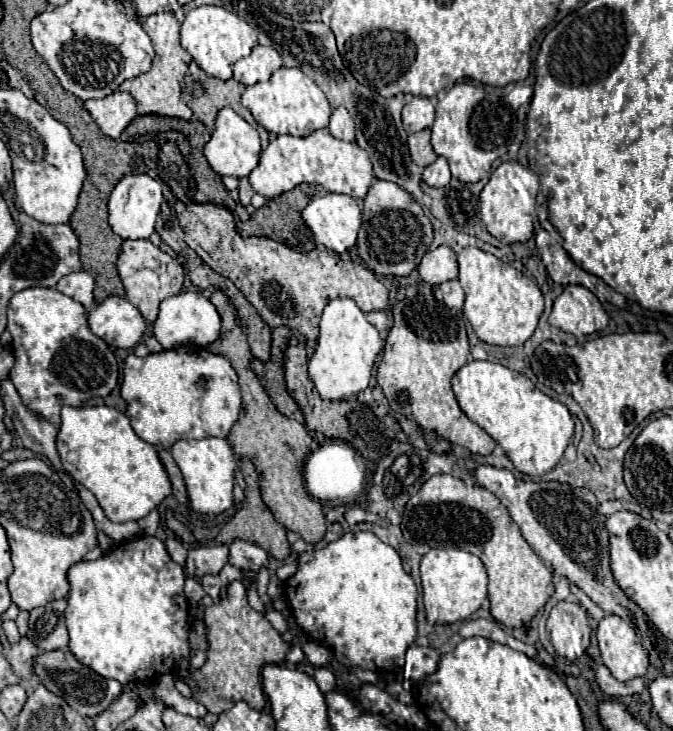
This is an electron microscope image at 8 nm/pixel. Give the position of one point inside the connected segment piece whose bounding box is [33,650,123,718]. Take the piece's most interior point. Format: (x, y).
(86, 691)

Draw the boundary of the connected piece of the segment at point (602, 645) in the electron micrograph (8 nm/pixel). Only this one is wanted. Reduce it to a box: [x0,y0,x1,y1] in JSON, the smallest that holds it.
[597,616,647,682]

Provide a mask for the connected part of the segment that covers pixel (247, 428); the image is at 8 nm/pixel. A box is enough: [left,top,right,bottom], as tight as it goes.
[207,290,327,544]

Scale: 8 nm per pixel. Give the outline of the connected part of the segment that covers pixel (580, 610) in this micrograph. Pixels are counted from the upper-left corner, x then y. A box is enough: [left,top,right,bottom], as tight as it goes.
[547,600,591,662]

